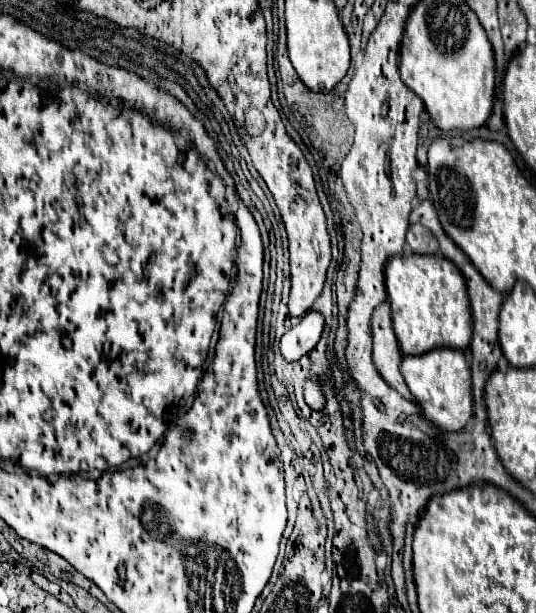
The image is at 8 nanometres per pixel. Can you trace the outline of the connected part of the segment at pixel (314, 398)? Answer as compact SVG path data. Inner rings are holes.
M309 378L305 380L305 386L303 386L303 398L307 402L307 406L311 410L323 410L325 408L325 390L323 390L323 384L321 384L321 378Z

